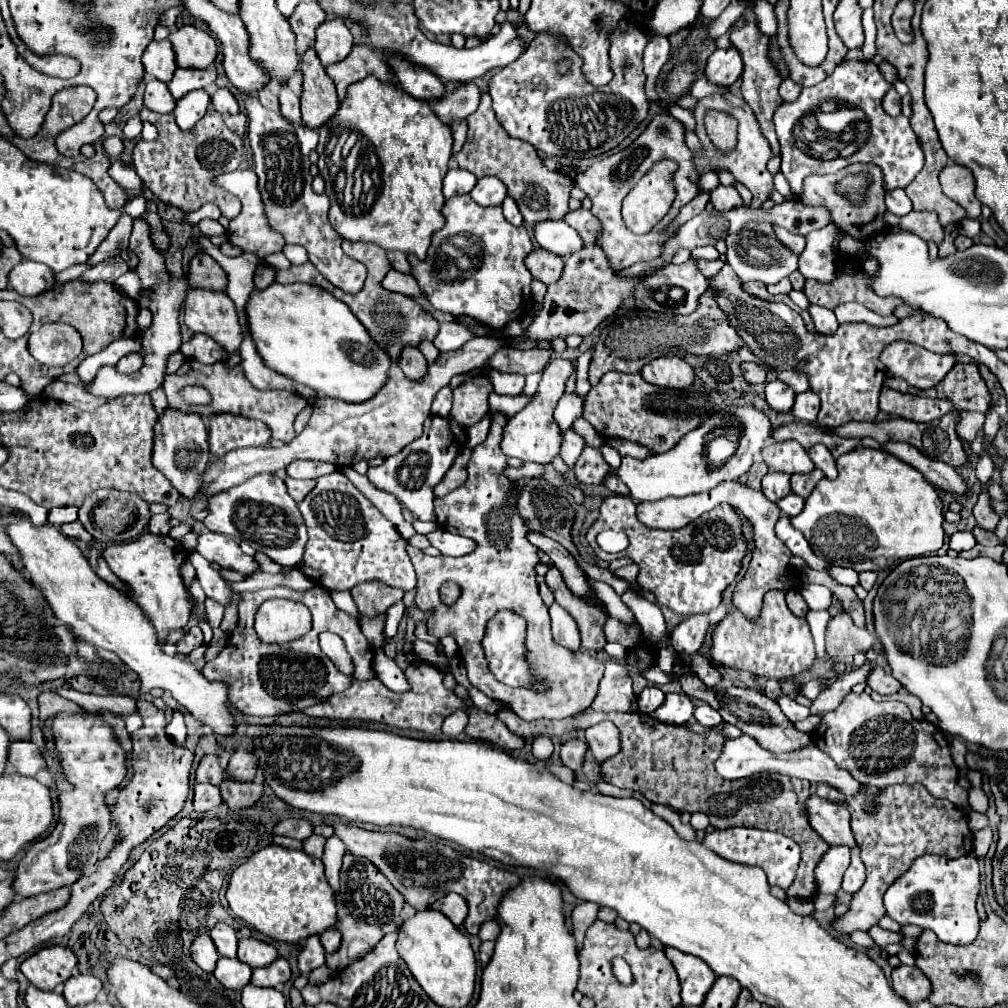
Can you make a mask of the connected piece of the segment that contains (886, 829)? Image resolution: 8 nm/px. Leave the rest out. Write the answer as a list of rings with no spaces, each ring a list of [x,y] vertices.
[[[895,785],[875,793],[867,791],[847,799],[847,807],[851,811],[855,843],[859,845],[861,859],[867,867],[867,879],[863,887],[853,893],[849,911],[831,921],[831,929],[841,935],[849,935],[853,931],[869,931],[873,925],[877,925],[881,915],[885,915],[883,893],[901,873],[909,869],[913,859],[927,853],[957,859],[965,853],[971,853],[973,849],[973,833],[967,825],[967,813],[945,799],[931,797],[929,791],[921,785]]]

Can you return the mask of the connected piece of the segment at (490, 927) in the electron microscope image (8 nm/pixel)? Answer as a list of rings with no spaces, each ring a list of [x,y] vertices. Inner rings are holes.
[[[485,921],[485,923],[481,925],[479,939],[481,939],[481,941],[495,941],[495,939],[499,937],[499,933],[501,933],[501,927],[499,927],[497,921]]]

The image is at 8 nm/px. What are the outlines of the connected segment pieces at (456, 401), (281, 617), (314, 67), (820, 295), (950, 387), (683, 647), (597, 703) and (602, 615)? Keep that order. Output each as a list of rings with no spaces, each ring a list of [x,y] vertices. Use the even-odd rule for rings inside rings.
[[[487,375],[471,377],[453,391],[451,417],[459,421],[463,429],[481,421],[487,411],[487,397],[493,391],[491,379]]]
[[[269,599],[255,615],[255,633],[265,643],[285,643],[303,637],[311,629],[311,613],[295,601]]]
[[[309,47],[299,63],[303,73],[303,91],[301,91],[301,119],[309,129],[319,129],[329,121],[337,109],[339,99],[331,77],[325,73],[315,51]]]
[[[843,253],[843,255],[837,257],[837,263],[835,263],[835,279],[833,281],[821,283],[821,281],[815,281],[815,279],[807,279],[803,291],[805,291],[805,295],[809,297],[809,301],[813,305],[821,305],[821,307],[827,307],[827,309],[835,309],[841,303],[855,301],[855,303],[861,303],[867,309],[879,313],[879,315],[891,315],[895,311],[895,307],[903,305],[901,301],[897,301],[897,297],[877,297],[877,293],[873,293],[873,289],[869,289],[869,277],[861,269],[859,257],[849,255],[849,253]]]
[[[955,363],[955,367],[937,383],[937,389],[930,389],[930,397],[945,397],[957,409],[987,413],[991,407],[991,395],[985,381],[979,375],[979,367],[969,363]]]
[[[721,603],[715,611],[705,613],[705,615],[691,615],[689,619],[685,619],[683,623],[679,623],[673,633],[671,633],[671,643],[675,647],[677,653],[695,653],[701,649],[705,633],[709,629],[709,625],[721,621],[727,615],[727,607]]]
[[[615,659],[605,661],[605,677],[599,683],[599,693],[593,699],[593,711],[619,711],[629,713],[634,700],[631,669]]]
[[[551,567],[545,575],[545,583],[555,595],[555,601],[567,609],[579,625],[581,645],[589,651],[601,651],[605,645],[603,625],[609,619],[607,609],[601,601],[585,601],[585,597],[577,597],[563,581],[563,575],[557,567]]]

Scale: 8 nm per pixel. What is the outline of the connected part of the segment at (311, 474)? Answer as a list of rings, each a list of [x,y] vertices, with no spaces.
[[[293,461],[287,467],[287,475],[293,479],[319,479],[333,471],[337,471],[337,465],[321,461]]]

